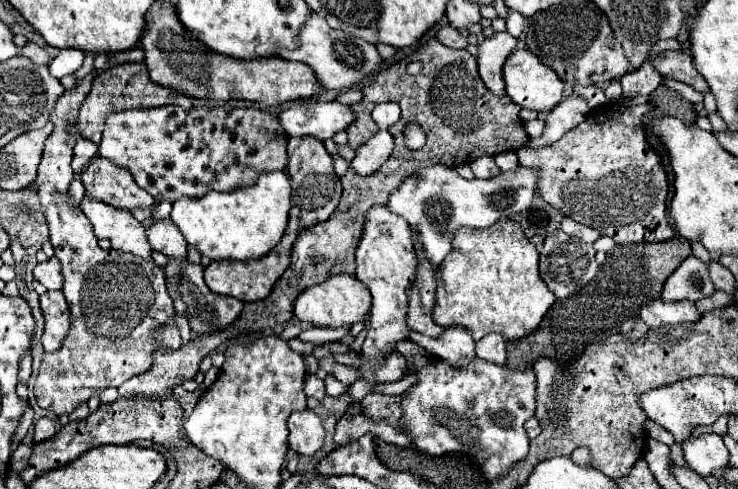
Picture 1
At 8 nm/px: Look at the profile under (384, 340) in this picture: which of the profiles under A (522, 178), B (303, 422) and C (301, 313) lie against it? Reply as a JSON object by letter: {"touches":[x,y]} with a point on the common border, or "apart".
{"A":{"touches":[402,217]},"B":"apart","C":{"touches":[367,289]}}

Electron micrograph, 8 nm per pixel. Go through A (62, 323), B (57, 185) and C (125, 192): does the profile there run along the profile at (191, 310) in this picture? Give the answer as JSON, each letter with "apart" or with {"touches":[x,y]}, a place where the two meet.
{"A":"apart","B":{"touches":[169,292]},"C":"apart"}

